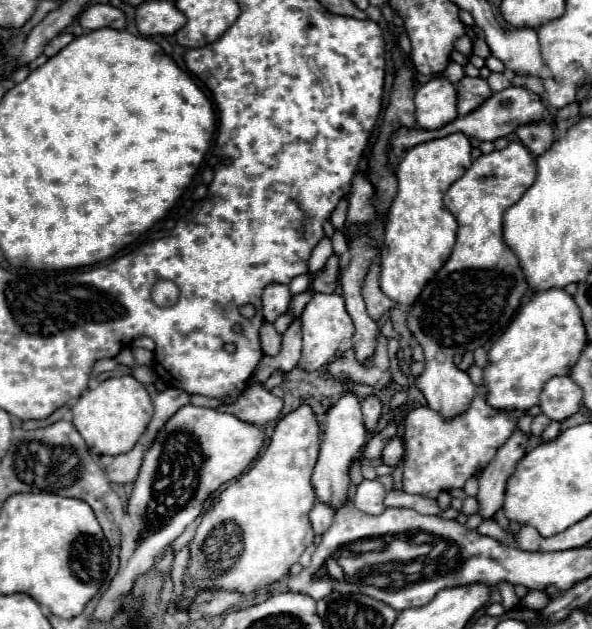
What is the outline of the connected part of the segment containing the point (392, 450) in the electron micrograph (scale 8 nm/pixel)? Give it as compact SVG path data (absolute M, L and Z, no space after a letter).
M395 437L389 441L389 445L383 451L383 463L389 467L395 467L401 461L401 457L403 457L403 443Z

